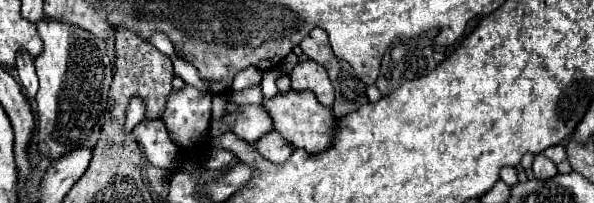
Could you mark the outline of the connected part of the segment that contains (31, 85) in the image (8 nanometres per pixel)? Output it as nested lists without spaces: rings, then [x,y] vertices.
[[[27,51],[17,53],[17,73],[19,73],[19,81],[21,81],[21,87],[27,93],[27,97],[35,97],[35,93],[39,89],[37,71],[33,65],[33,57]]]

